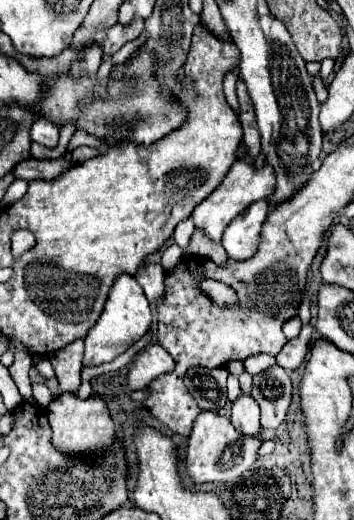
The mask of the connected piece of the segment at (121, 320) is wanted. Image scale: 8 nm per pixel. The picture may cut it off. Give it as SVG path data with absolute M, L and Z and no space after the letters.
M120 274L118 280L114 282L104 312L98 318L96 326L92 326L92 330L88 330L86 336L86 352L84 352L84 366L92 366L92 364L104 364L114 360L116 356L120 356L124 350L128 350L134 342L138 342L150 328L152 324L152 314L150 314L150 304L144 296L142 286L136 282L134 276L130 274Z

